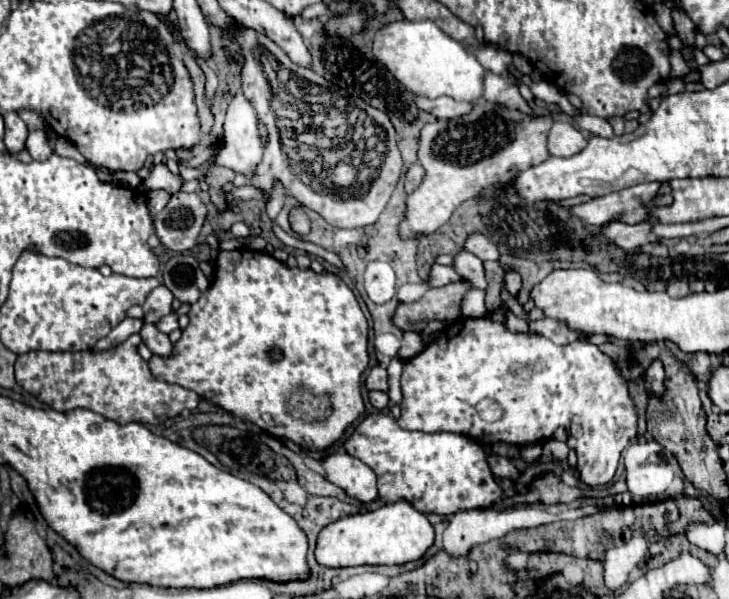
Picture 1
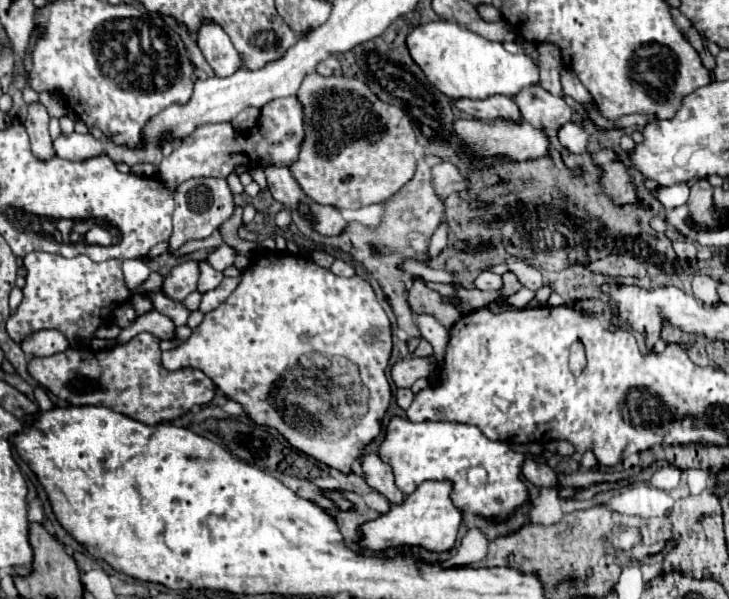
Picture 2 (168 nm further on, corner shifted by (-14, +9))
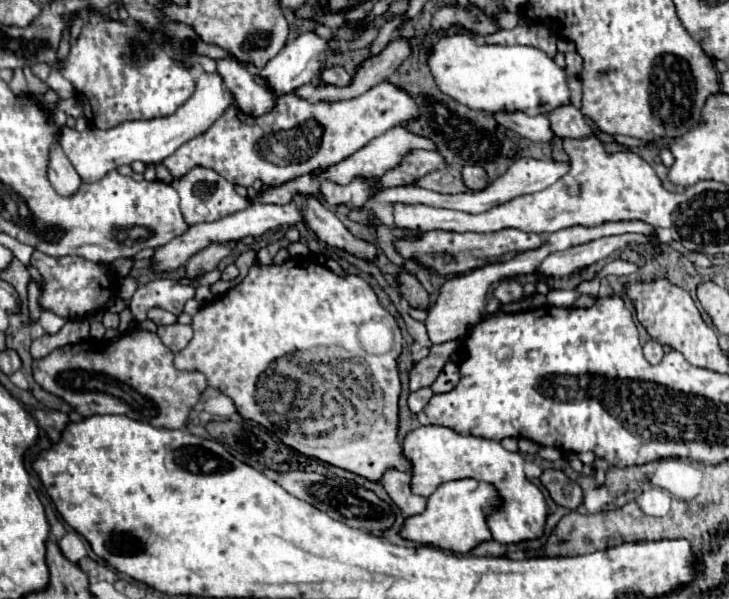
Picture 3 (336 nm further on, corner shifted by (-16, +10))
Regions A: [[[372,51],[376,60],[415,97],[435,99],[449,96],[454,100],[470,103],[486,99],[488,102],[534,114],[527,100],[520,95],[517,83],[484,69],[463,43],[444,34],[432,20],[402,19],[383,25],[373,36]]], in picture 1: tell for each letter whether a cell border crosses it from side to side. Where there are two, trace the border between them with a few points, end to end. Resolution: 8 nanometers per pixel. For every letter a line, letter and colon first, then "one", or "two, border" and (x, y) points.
A: two, border (485, 69), (482, 78), (483, 98)

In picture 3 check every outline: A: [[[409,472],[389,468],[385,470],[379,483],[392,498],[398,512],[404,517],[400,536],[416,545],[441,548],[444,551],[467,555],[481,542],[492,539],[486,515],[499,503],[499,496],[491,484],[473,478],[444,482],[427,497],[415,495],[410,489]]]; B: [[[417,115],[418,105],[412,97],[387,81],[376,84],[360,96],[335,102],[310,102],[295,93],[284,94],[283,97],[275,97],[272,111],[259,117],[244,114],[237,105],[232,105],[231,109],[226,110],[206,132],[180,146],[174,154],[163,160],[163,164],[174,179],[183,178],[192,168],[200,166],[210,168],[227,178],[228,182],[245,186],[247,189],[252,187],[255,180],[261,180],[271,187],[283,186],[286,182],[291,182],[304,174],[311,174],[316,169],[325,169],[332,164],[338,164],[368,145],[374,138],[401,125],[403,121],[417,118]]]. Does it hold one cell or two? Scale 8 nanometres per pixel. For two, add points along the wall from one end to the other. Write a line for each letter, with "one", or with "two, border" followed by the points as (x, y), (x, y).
A: two, border (426, 497), (425, 505), (421, 512), (406, 517)
B: one

